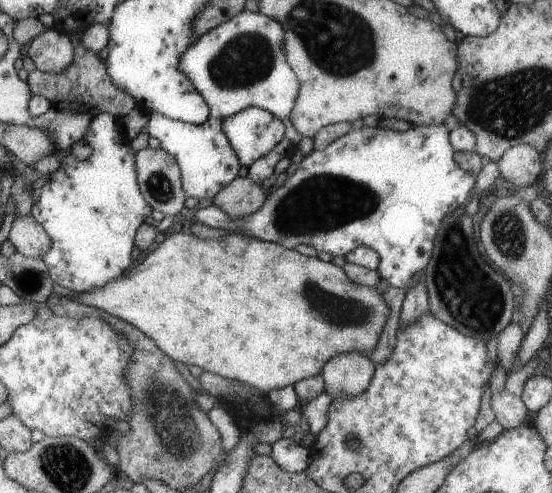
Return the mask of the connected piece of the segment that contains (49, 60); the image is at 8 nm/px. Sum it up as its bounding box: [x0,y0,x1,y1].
[28,29,75,73]

